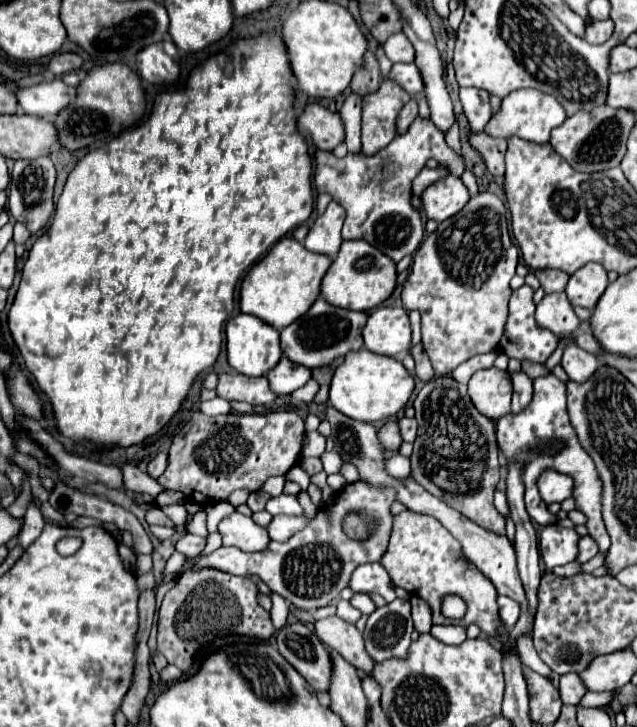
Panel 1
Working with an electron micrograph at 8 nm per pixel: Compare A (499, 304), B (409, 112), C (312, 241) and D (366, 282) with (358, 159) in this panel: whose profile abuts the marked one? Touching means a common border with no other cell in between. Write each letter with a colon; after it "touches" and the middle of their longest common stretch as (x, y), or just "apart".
A: touches (419, 244)
B: touches (408, 126)
C: touches (344, 217)
D: touches (374, 246)

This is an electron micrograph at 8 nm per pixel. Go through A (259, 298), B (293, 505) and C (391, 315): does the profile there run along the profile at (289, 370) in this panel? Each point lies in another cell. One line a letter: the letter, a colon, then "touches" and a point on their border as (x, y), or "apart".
A: apart
B: apart
C: apart

